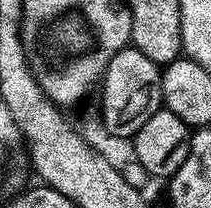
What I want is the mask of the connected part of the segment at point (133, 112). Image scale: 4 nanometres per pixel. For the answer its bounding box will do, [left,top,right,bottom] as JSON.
[99,47,162,139]

